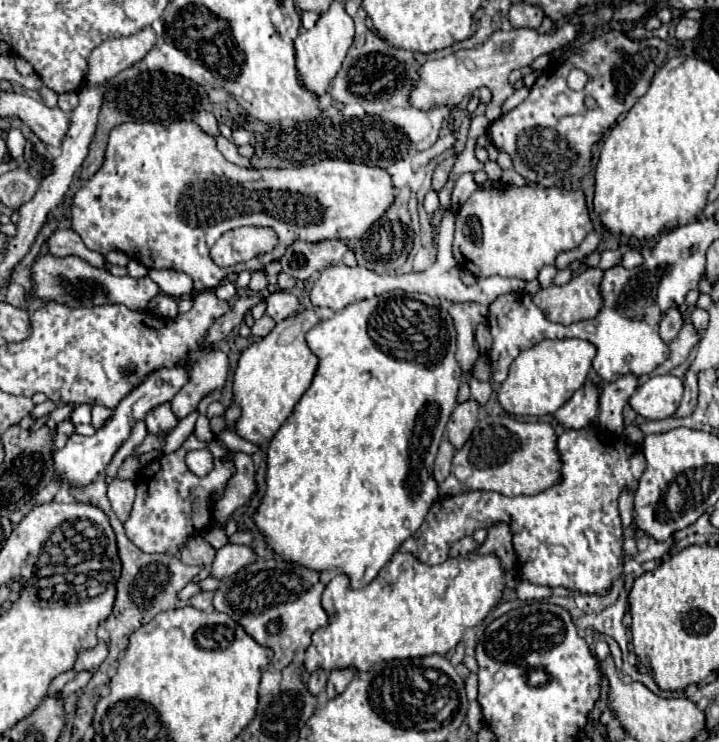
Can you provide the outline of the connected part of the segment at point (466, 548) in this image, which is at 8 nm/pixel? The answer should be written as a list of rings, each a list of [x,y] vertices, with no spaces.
[[[463,537],[463,539],[459,539],[459,541],[451,547],[449,555],[451,555],[451,557],[457,557],[457,555],[471,553],[471,551],[475,551],[475,549],[477,549],[477,543],[475,543],[471,537]]]

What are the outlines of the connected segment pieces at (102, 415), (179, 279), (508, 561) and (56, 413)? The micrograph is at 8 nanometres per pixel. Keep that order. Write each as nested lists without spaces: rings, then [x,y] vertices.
[[[93,405],[93,427],[95,429],[99,429],[99,427],[103,427],[105,423],[107,423],[107,417],[111,417],[111,413],[113,413],[113,409],[107,409],[107,407],[101,407],[101,405]]]
[[[151,269],[149,277],[159,285],[159,289],[169,297],[185,297],[193,293],[193,281],[181,271],[173,269]]]
[[[495,523],[493,527],[487,529],[487,539],[485,543],[477,549],[477,553],[481,555],[489,555],[495,553],[501,557],[503,569],[511,569],[517,563],[515,551],[513,551],[513,543],[511,543],[511,529],[507,523]]]
[[[67,404],[57,407],[48,414],[48,421],[46,425],[49,427],[57,426],[59,423],[68,419],[72,411],[73,411],[72,407]]]

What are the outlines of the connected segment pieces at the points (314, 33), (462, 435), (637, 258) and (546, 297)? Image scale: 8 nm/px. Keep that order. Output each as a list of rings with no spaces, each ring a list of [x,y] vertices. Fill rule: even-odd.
[[[333,3],[329,11],[319,17],[317,25],[311,31],[303,31],[295,39],[295,59],[297,59],[299,81],[315,97],[321,97],[327,91],[331,91],[335,73],[339,73],[343,65],[343,57],[347,55],[347,49],[353,43],[353,37],[355,37],[353,19],[345,13],[345,7],[341,3]]]
[[[465,401],[457,405],[455,411],[451,413],[451,419],[445,429],[445,437],[447,441],[451,441],[453,449],[461,449],[465,441],[471,437],[471,431],[477,419],[477,411],[479,411],[479,405],[475,401]]]
[[[631,249],[631,251],[627,251],[625,255],[623,255],[623,267],[625,269],[635,269],[635,267],[639,267],[643,263],[643,255],[641,255],[641,251],[637,251],[637,249]]]
[[[587,269],[583,273],[579,273],[577,277],[573,277],[567,285],[551,285],[547,289],[539,289],[533,295],[535,305],[545,313],[545,317],[553,323],[561,323],[561,325],[573,325],[585,319],[591,319],[599,313],[599,309],[603,309],[603,295],[601,295],[601,285],[603,281],[603,271],[601,269]]]

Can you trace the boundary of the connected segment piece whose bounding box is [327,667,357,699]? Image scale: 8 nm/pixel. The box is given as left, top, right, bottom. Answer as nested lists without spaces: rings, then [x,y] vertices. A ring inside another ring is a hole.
[[[345,667],[345,669],[335,669],[331,671],[329,675],[329,681],[327,681],[327,693],[329,693],[329,699],[343,693],[345,687],[349,685],[349,681],[355,677],[355,669],[353,667]]]

